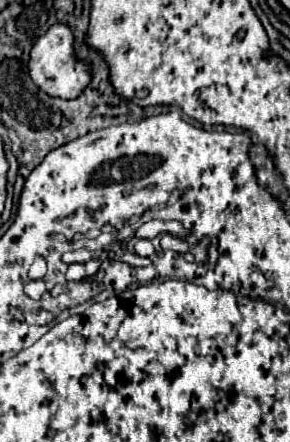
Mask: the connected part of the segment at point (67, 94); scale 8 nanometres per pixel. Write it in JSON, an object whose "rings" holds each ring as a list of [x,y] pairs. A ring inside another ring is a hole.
{"rings":[[[55,24],[31,48],[29,76],[34,84],[49,96],[59,96],[59,98],[73,100],[91,82],[91,68],[85,60],[77,58],[75,50],[73,50],[73,42],[75,42],[73,30],[67,24]]]}

